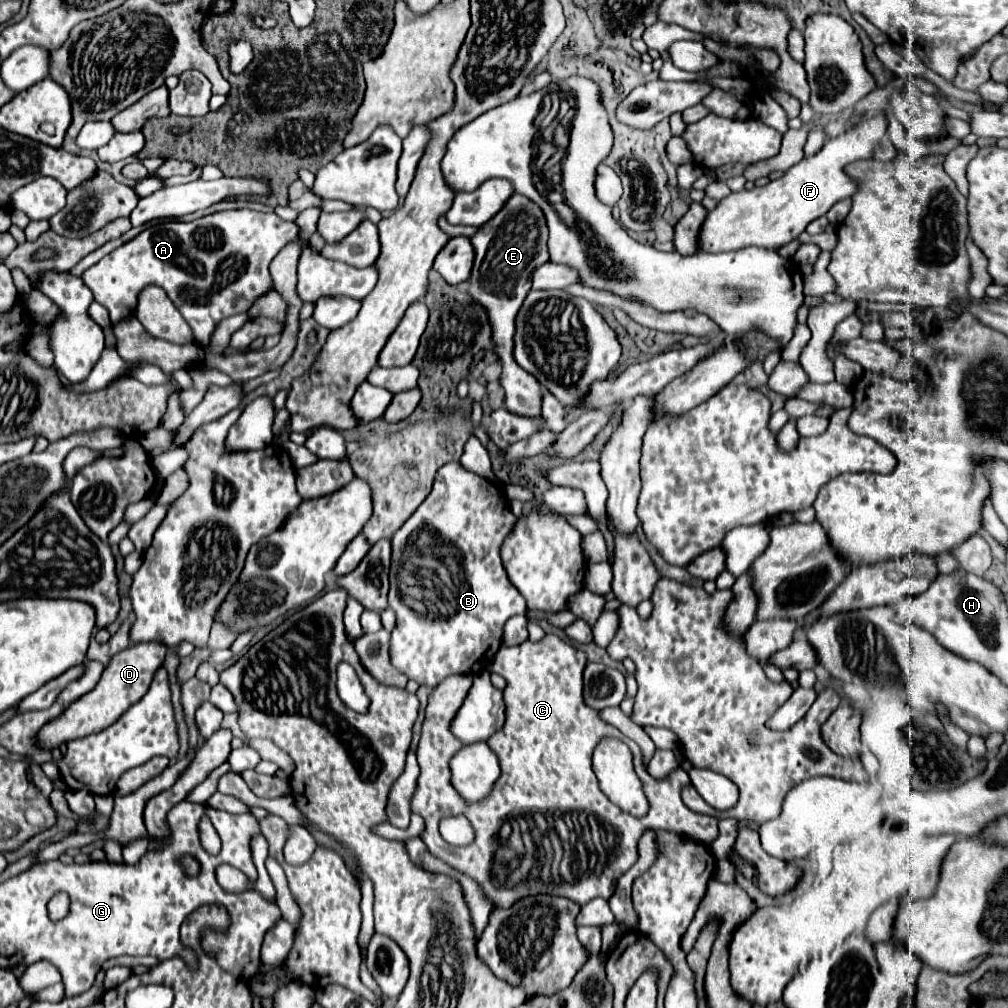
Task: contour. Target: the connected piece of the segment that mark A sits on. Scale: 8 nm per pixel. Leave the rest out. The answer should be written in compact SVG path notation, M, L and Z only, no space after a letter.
M252 209L220 211L190 223L168 221L144 229L108 253L100 263L90 267L82 279L94 293L94 301L108 309L112 325L132 317L138 293L146 285L162 287L192 327L198 347L204 349L222 319L248 311L258 297L274 289L268 267L298 235L300 227L296 223L286 223L276 213Z

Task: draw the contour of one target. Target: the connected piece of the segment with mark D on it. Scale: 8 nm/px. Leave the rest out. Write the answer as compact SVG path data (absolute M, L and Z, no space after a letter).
M152 641L152 643L132 645L132 647L116 653L110 659L108 667L104 669L100 683L90 693L86 693L84 697L74 701L68 707L68 711L64 711L58 719L54 719L54 721L50 721L48 725L42 727L42 731L38 735L40 745L44 745L46 749L52 749L52 747L58 747L66 741L98 733L98 731L110 727L112 723L116 723L128 707L132 707L140 697L144 697L144 693L148 691L148 687L152 683L154 673L164 663L166 651L168 651L168 647L162 641Z

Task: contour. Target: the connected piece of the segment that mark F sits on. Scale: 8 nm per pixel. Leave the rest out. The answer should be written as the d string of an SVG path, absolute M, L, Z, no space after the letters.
M880 113L876 117L866 117L838 137L828 139L816 155L804 157L800 163L784 171L780 179L770 181L764 187L754 187L752 191L730 193L714 211L708 213L700 231L700 251L720 253L750 245L778 249L796 239L810 221L826 215L834 203L848 199L858 191L858 181L846 175L844 167L860 159L872 159L886 135L886 129L888 115Z

